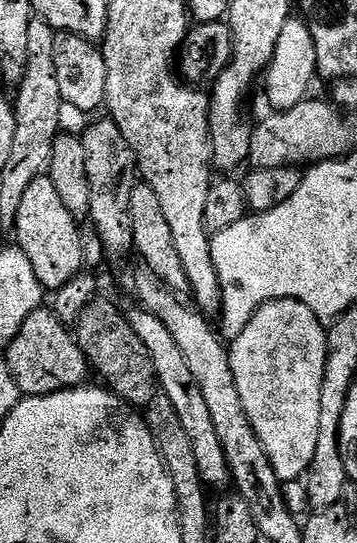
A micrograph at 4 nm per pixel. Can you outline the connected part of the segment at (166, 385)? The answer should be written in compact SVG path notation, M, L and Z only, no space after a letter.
M142 308L128 309L126 311L127 323L141 336L141 344L149 348L149 356L155 365L155 377L158 389L166 396L173 408L177 408L177 417L181 419L181 428L189 436L193 444L193 456L197 456L197 472L201 472L201 480L204 487L232 485L229 464L225 460L225 448L221 448L221 440L217 437L217 431L213 429L213 415L209 413L209 407L205 404L205 395L201 392L201 384L193 378L193 372L189 372L189 364L181 348L177 348L169 328L157 320L148 310Z

